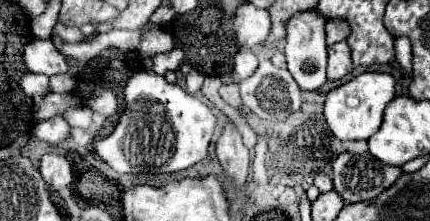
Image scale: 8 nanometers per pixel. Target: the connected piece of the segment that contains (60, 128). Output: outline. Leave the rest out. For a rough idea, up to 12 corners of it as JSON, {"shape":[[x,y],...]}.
{"shape":[[64,117],[36,123],[32,133],[50,145],[66,139]]}

